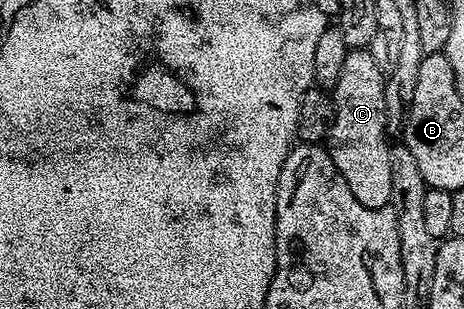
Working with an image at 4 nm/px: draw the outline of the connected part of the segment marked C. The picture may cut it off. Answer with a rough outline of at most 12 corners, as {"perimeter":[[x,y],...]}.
{"perimeter":[[348,49],[325,149],[365,208],[392,205],[385,72]]}

